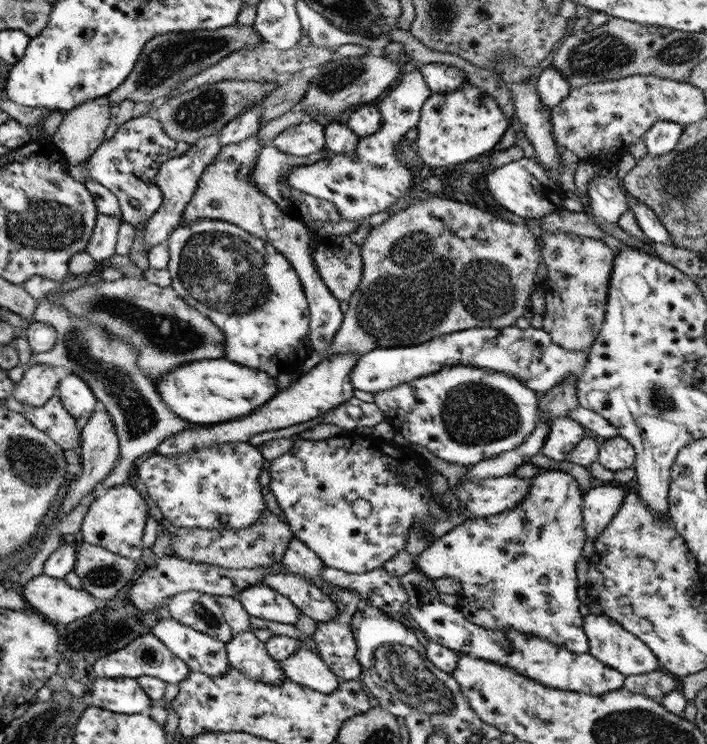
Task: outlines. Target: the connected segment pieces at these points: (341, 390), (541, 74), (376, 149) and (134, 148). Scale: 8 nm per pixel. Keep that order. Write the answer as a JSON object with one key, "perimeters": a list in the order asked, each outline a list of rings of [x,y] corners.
{"perimeters":[[[[335,353],[313,366],[307,373],[299,374],[288,387],[280,389],[275,396],[264,405],[255,409],[245,417],[236,418],[233,421],[213,423],[212,425],[195,425],[194,429],[183,429],[171,436],[164,438],[155,448],[154,454],[169,456],[178,452],[199,449],[201,446],[223,446],[234,442],[247,442],[249,436],[267,432],[267,430],[279,430],[293,424],[299,424],[311,420],[328,410],[341,404],[352,396],[354,388],[350,383],[350,372],[359,355],[357,353]]],[[[552,64],[548,68],[537,70],[535,81],[535,92],[542,104],[549,108],[549,111],[557,106],[558,102],[563,100],[571,89],[563,76],[553,69]]],[[[408,67],[376,105],[382,120],[377,132],[359,137],[355,153],[346,155],[321,150],[326,157],[311,164],[292,166],[284,175],[285,183],[299,192],[331,202],[340,220],[359,223],[375,212],[384,211],[403,198],[412,186],[414,171],[399,160],[395,152],[404,142],[407,130],[416,126],[422,104],[431,93],[418,70]]],[[[152,115],[133,117],[119,125],[113,137],[103,140],[82,164],[88,178],[108,188],[116,196],[123,222],[131,225],[147,222],[161,204],[161,191],[154,179],[159,165],[189,152],[191,148],[185,142],[175,143],[161,131],[160,122]]]]}

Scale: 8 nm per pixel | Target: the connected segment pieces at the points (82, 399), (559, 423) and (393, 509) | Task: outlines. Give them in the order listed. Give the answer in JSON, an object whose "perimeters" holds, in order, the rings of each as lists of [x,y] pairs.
{"perimeters":[[[[69,373],[55,388],[63,408],[67,414],[79,420],[81,423],[99,406],[99,401],[93,396],[91,390],[82,378],[77,374]]],[[[567,416],[552,420],[544,446],[539,449],[539,453],[547,456],[549,460],[555,460],[555,462],[566,460],[570,450],[582,438],[585,438],[583,429],[577,421],[571,420]]],[[[349,431],[323,440],[296,439],[285,454],[270,461],[267,485],[293,538],[307,546],[324,567],[364,573],[383,567],[391,556],[404,550],[405,538],[413,522],[423,516],[443,520],[453,515],[441,504],[441,498],[433,499],[427,470],[432,468],[421,460],[419,451],[396,445],[392,439],[377,439],[373,435]]]]}

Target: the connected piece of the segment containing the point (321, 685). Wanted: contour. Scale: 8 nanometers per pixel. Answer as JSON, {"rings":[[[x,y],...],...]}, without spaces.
{"rings":[[[299,639],[293,654],[278,661],[282,673],[291,682],[321,694],[337,690],[339,679],[304,642]]]}

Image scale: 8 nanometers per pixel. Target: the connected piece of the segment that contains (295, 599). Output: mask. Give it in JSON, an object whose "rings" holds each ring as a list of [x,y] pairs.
{"rings":[[[275,571],[262,578],[262,584],[276,590],[290,600],[301,612],[315,623],[333,622],[337,618],[337,603],[315,585],[295,575]]]}

